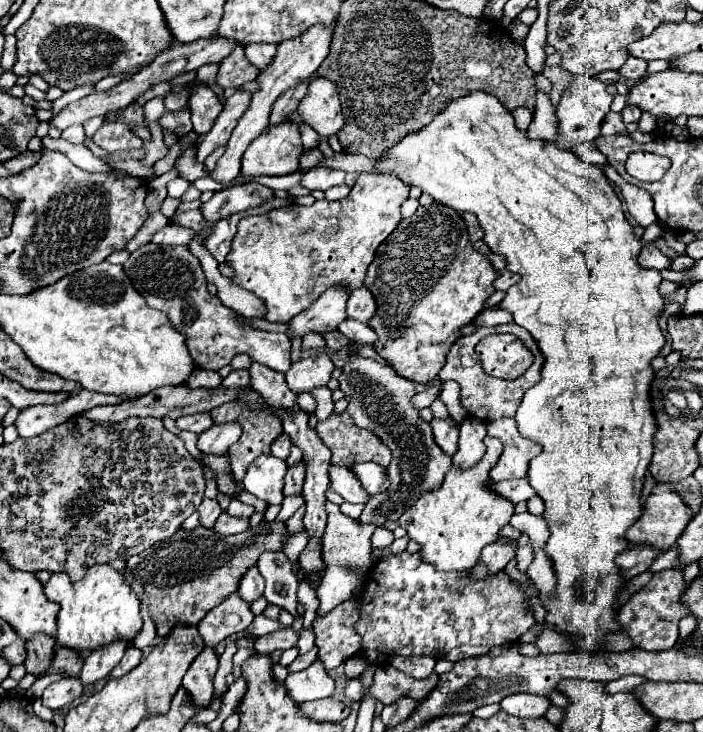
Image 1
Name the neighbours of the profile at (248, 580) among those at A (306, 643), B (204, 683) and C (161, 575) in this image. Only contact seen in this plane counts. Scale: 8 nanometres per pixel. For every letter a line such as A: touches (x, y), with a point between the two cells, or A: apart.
A: apart
B: apart
C: touches (244, 573)

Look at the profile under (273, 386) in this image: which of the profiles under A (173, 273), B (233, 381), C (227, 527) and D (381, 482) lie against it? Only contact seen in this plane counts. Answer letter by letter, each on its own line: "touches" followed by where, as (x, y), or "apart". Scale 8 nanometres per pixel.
A: touches (268, 366)
B: touches (250, 377)
C: apart
D: apart

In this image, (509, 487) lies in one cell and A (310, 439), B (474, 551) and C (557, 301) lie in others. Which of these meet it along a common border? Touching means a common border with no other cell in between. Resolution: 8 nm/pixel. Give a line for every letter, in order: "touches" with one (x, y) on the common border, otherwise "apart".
A: apart
B: touches (499, 495)
C: touches (531, 485)

